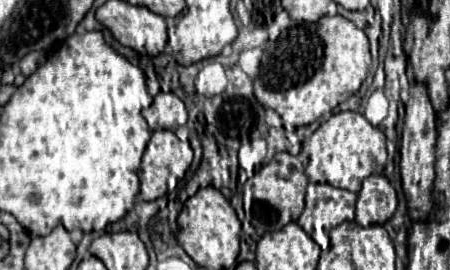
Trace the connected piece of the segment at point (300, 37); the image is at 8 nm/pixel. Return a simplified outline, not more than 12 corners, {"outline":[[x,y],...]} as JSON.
{"outline":[[351,20],[291,22],[255,98],[287,132],[353,96],[371,68]]}

